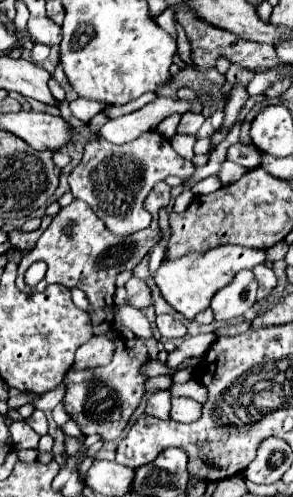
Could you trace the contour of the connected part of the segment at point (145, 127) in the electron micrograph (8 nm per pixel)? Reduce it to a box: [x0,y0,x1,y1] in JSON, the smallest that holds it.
[99,97,191,143]

